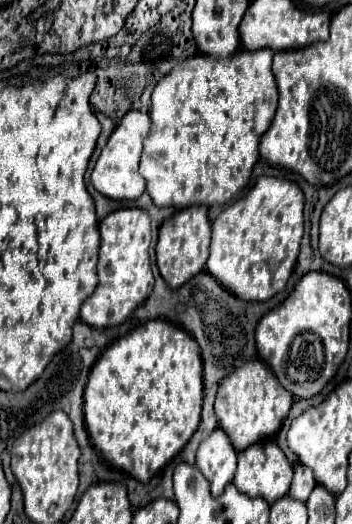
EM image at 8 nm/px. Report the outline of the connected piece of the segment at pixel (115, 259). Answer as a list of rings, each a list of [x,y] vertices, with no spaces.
[[[125,208],[111,212],[99,222],[101,248],[99,248],[99,286],[83,302],[81,320],[93,328],[119,326],[125,322],[137,306],[141,306],[153,290],[153,272],[149,260],[151,244],[151,220],[141,208]]]

